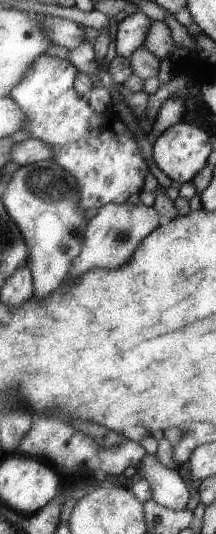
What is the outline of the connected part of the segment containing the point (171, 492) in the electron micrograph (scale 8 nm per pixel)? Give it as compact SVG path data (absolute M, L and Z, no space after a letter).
M147 453L143 463L138 466L140 476L152 486L154 502L168 510L184 510L190 500L190 485L183 475L183 470L174 470L164 464L156 455Z

